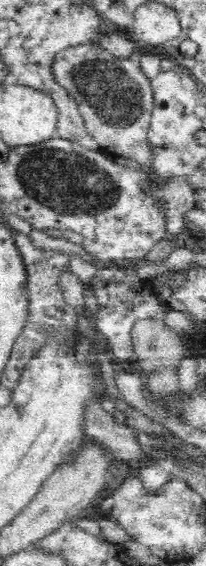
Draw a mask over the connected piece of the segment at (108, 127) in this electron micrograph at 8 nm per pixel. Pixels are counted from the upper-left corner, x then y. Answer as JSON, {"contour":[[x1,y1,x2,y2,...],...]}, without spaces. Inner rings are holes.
{"contour":[[94,40,61,50,57,53,52,69,56,81,67,89,71,98,76,100,87,132,100,144,101,151,112,156,123,156,123,158,135,160,140,167,148,169,155,156,148,139,154,107,154,92,152,80,149,80,141,70,139,60,141,60,141,52,133,51,130,58,119,58,105,50,98,40]]}

